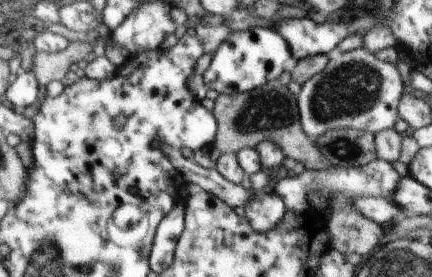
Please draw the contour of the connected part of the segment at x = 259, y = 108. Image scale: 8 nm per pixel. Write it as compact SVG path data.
M274 79L249 93L237 95L219 95L215 100L214 114L218 116L218 140L216 146L222 154L239 153L245 148L258 146L261 140L268 139L283 152L286 158L300 162L305 169L323 171L330 164L322 156L300 126L295 96L286 86L281 86L278 79Z

